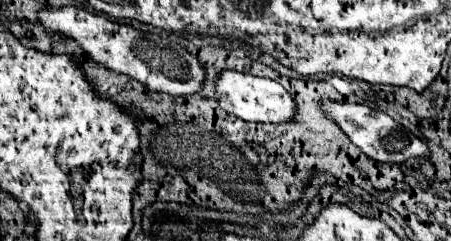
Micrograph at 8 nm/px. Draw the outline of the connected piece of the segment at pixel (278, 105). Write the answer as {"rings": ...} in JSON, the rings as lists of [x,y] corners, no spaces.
{"rings":[[[233,70],[221,72],[221,76],[217,80],[215,98],[217,98],[221,110],[225,110],[227,114],[233,114],[245,122],[273,122],[273,124],[291,122],[295,118],[295,110],[297,110],[291,94],[279,82],[275,82],[271,78],[259,78],[259,76],[251,76],[251,74],[233,72]]]}

